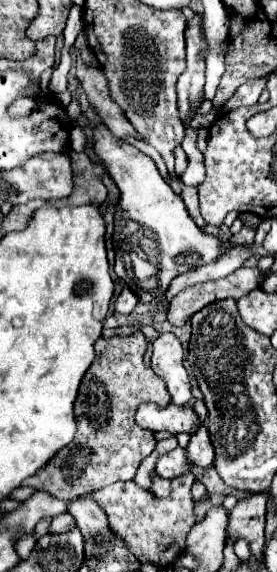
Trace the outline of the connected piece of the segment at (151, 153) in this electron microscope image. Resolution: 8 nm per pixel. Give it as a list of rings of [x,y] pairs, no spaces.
[[[126,137],[124,139],[127,143],[130,143],[131,145],[135,146],[138,150],[142,151],[146,155],[152,158],[152,160],[155,162],[161,176],[163,179],[170,184],[170,180],[168,177],[168,171],[166,168],[166,165],[164,163],[164,160],[162,159],[161,155],[156,151],[154,147],[151,145],[143,142],[143,141],[137,141],[133,137]]]

